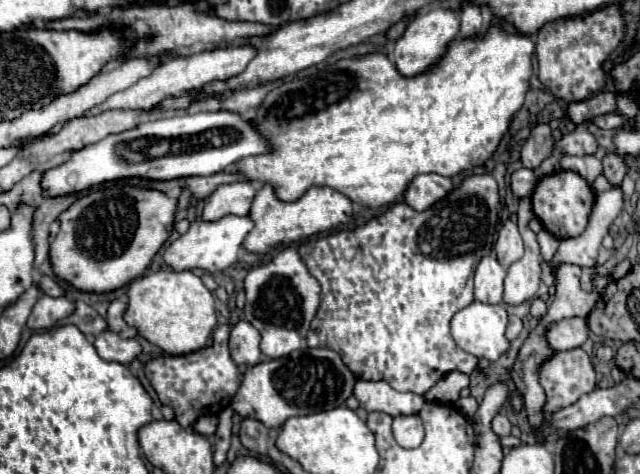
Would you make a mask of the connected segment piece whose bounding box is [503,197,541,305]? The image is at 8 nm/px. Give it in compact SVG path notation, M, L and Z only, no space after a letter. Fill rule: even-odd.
M523 197L519 201L517 217L519 217L517 221L519 233L525 241L525 255L507 269L505 295L503 295L503 303L507 305L521 305L533 299L541 283L541 253L539 253L537 235L529 227L529 221L535 217L529 197Z

